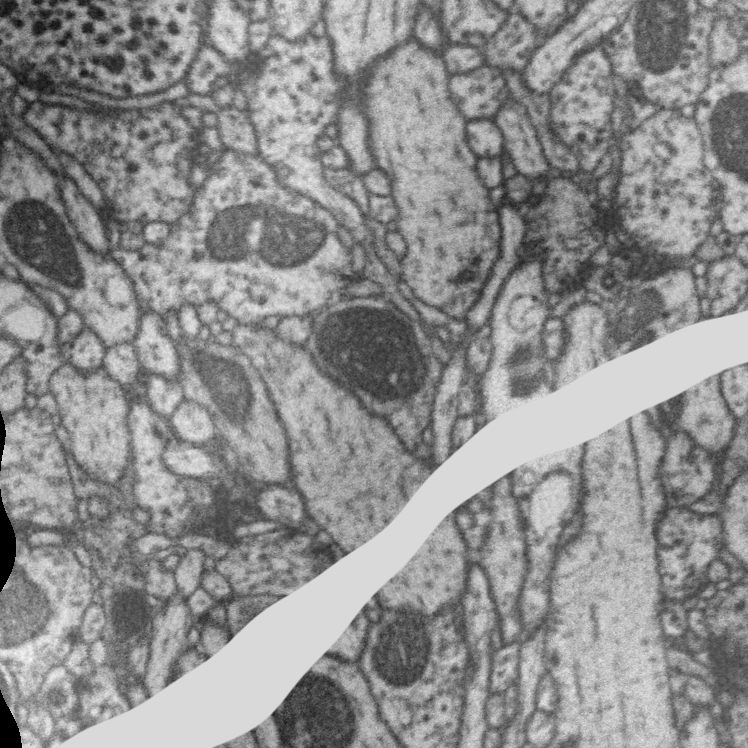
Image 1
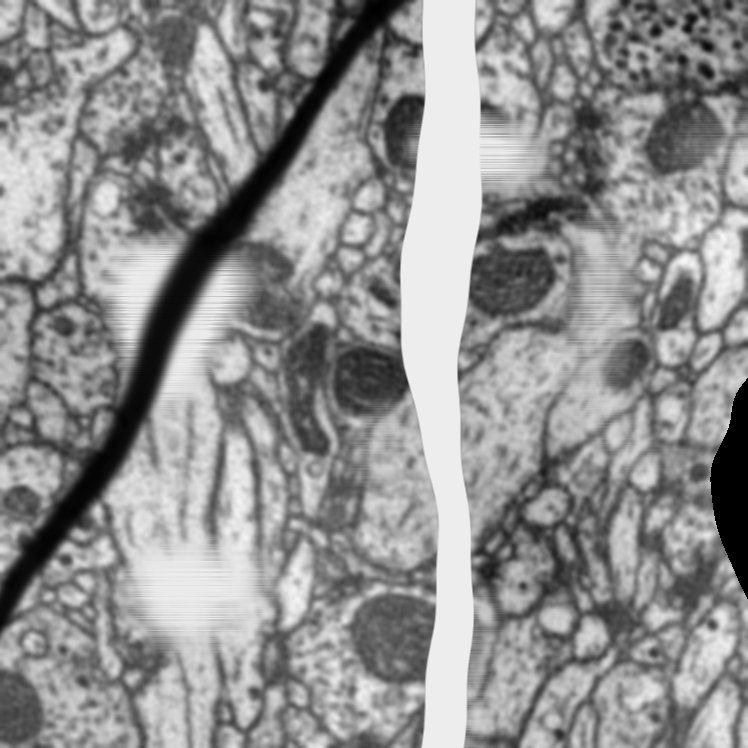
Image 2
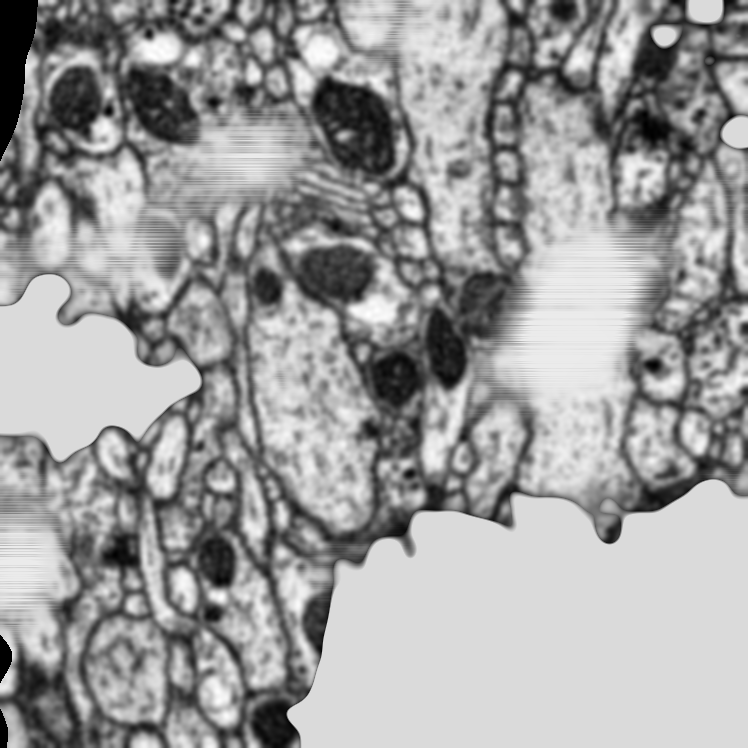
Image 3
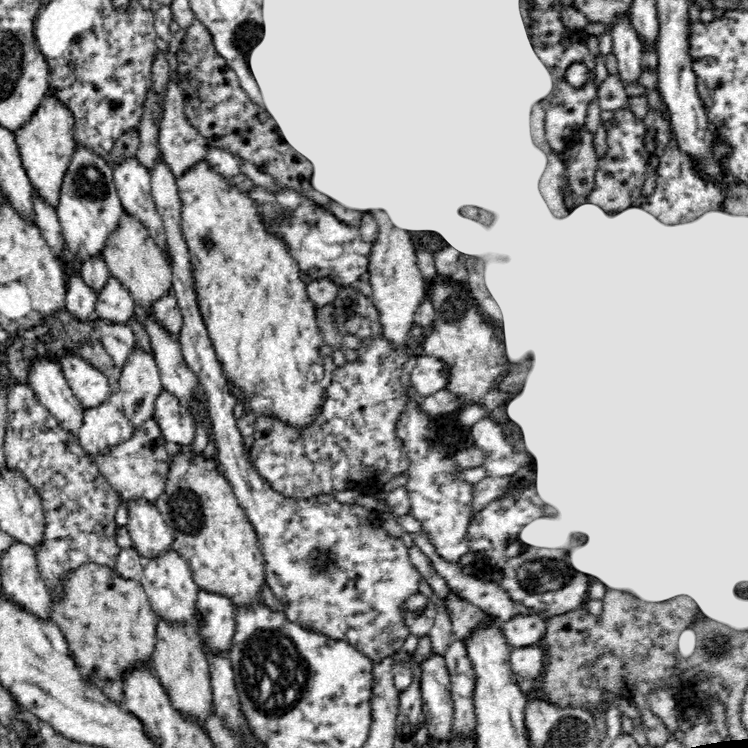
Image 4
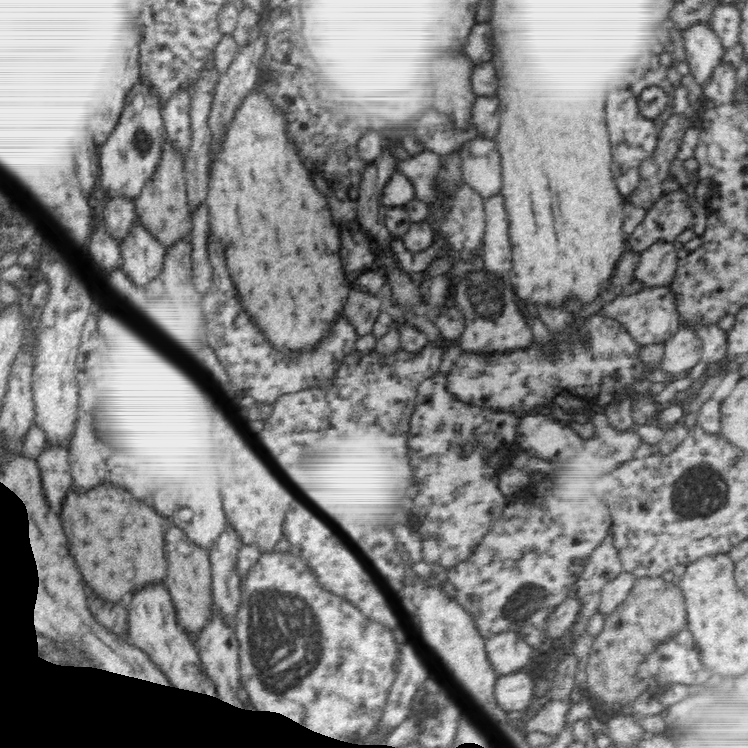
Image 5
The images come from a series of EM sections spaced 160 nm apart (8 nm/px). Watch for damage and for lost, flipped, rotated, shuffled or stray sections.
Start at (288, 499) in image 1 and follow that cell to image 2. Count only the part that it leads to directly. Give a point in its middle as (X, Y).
(545, 511)

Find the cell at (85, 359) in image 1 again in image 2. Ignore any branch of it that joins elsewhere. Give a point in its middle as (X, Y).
(746, 325)

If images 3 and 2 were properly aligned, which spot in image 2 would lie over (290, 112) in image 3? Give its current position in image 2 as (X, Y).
(541, 122)

